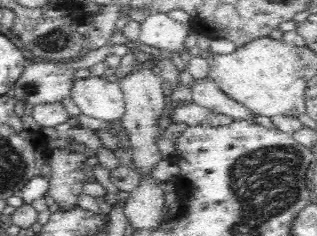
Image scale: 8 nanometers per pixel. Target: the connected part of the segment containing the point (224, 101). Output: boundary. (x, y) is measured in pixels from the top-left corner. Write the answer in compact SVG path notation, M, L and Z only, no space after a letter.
M210 79L202 81L194 80L192 86L192 99L195 104L202 106L218 115L232 119L233 122L256 122L254 112L247 110L244 106L234 102L222 93L218 86Z

